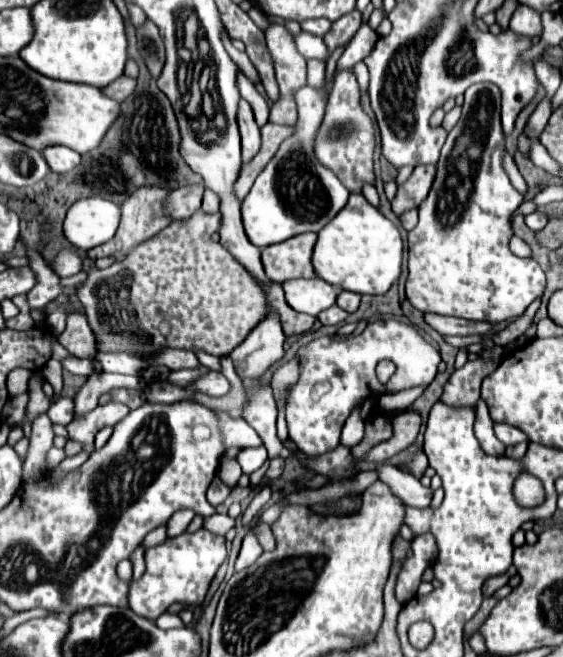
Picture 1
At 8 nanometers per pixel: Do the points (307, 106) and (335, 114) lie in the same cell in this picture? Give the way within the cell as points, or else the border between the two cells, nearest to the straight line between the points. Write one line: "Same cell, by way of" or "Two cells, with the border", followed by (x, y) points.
Two cells, with the border (326, 95), (326, 110), (319, 135), (317, 136), (315, 150), (316, 157), (328, 168)

